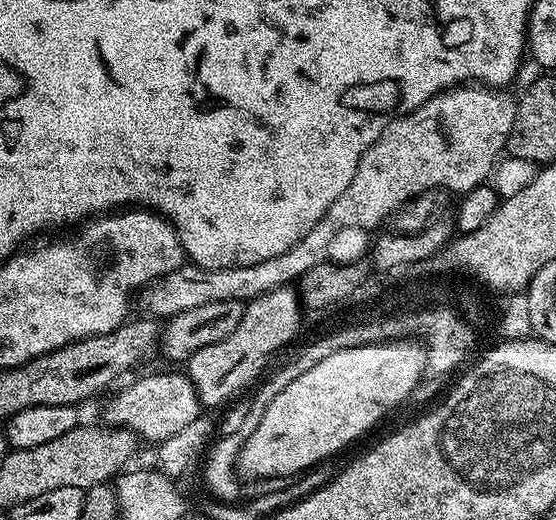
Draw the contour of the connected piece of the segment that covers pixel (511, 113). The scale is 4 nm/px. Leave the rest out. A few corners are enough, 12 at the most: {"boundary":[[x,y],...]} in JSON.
{"boundary":[[459,85],[398,116],[292,249],[228,269],[177,267],[154,317],[245,305],[327,262],[410,199],[493,176],[510,93]]}

